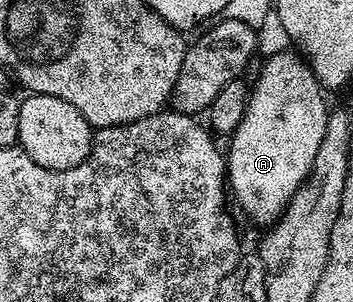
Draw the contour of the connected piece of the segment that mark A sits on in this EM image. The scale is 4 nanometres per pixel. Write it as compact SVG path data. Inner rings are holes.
M285 51L272 54L263 61L250 91L248 111L244 111L244 119L240 119L240 127L236 127L236 131L229 134L230 153L228 149L225 159L228 187L233 198L235 195L242 204L243 211L256 224L269 227L285 211L292 195L296 195L300 186L309 179L316 163L316 151L320 151L320 143L328 127L331 110L326 109L326 101L322 98L324 90L318 82L318 76L311 71L309 65L297 52Z

